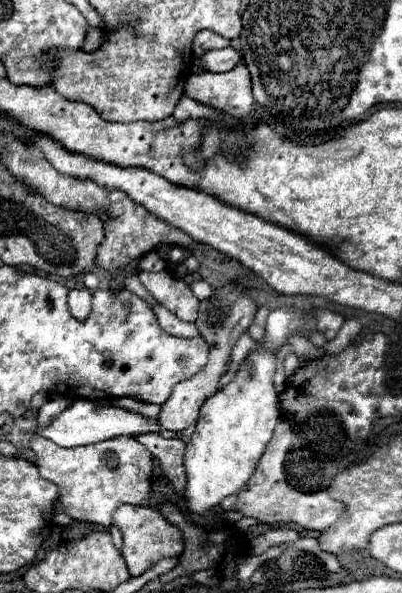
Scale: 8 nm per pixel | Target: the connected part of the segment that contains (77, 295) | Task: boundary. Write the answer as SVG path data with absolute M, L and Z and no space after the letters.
M72 289L68 295L68 307L74 319L86 319L92 313L92 293L88 289Z

